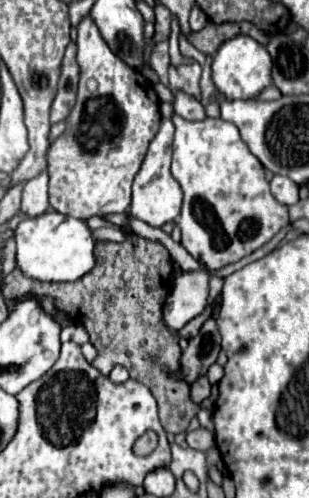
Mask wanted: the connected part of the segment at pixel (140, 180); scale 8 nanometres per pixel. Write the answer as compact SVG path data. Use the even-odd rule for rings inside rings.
M164 118L162 124L160 124L160 130L156 134L156 138L150 142L148 154L146 154L146 158L142 162L142 168L136 174L134 184L132 184L130 212L138 220L148 222L154 228L162 228L166 222L176 220L178 214L180 214L180 206L182 206L182 190L180 190L178 182L174 180L174 176L170 174L172 138L174 138L174 124L172 124L172 120Z

